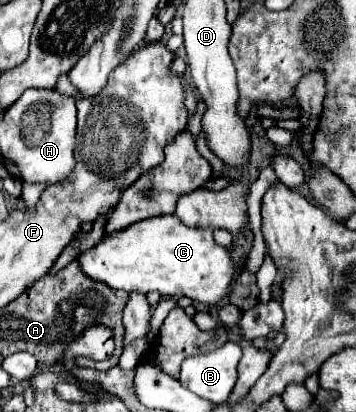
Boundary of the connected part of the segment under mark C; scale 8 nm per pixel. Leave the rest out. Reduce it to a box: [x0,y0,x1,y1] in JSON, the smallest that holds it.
[79,215,235,305]

